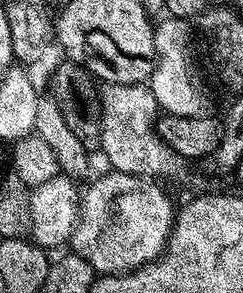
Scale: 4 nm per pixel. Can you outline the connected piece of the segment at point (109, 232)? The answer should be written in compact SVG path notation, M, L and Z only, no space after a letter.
M112 170L106 173L80 197L71 248L93 267L94 273L118 276L160 256L173 229L175 204L152 179Z

